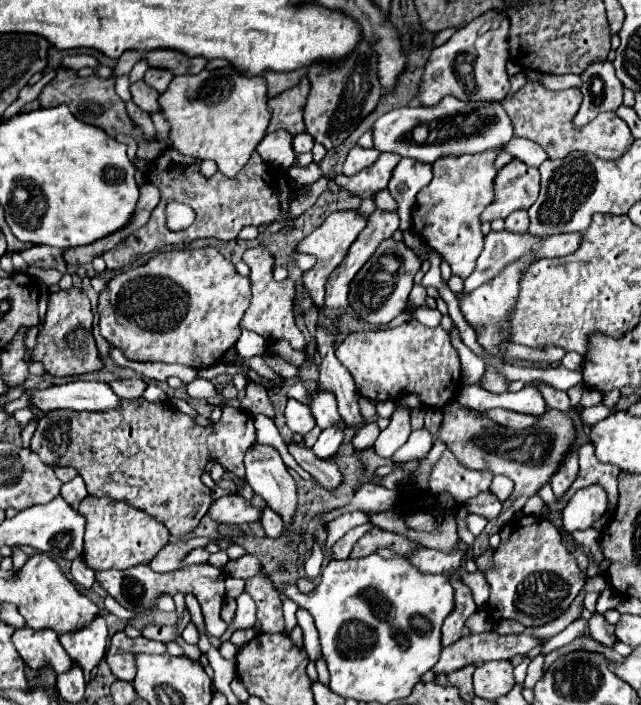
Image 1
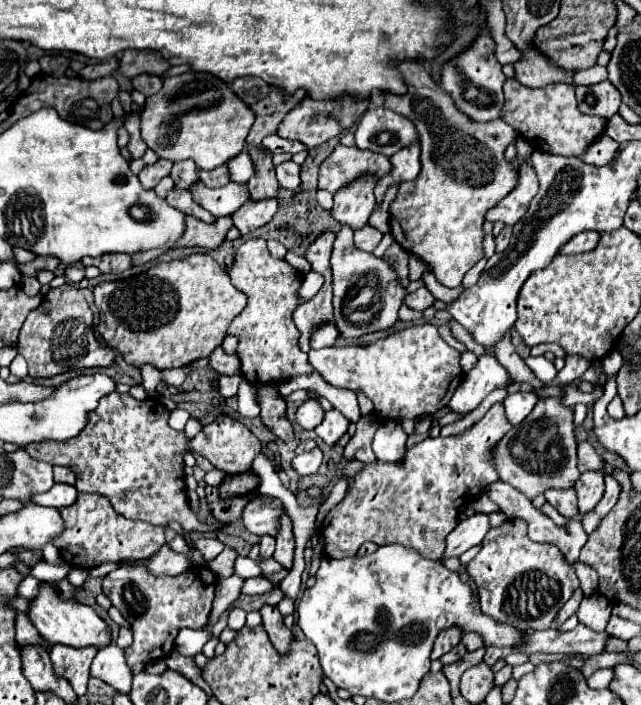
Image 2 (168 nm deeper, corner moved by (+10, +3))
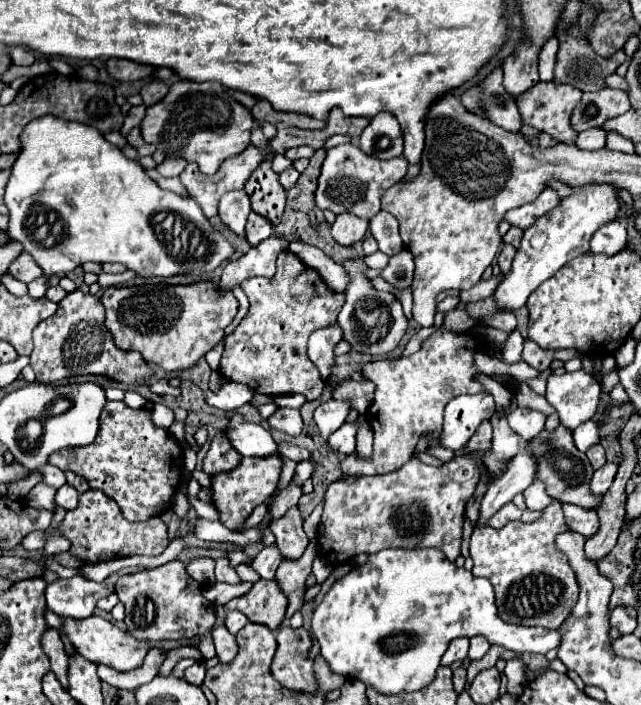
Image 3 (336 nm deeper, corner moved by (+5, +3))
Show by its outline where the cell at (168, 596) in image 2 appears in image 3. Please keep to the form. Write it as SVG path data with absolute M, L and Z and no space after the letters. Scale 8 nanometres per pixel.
M169 561L161 567L149 569L149 571L141 571L141 573L133 573L133 575L123 575L117 581L117 597L119 601L125 605L125 625L127 631L135 637L135 639L149 639L149 641L177 641L177 643L189 643L193 637L199 637L199 653L201 657L213 659L215 657L215 647L213 647L213 639L211 639L211 629L215 625L215 607L199 593L199 583L193 581L187 571L185 565L181 561Z

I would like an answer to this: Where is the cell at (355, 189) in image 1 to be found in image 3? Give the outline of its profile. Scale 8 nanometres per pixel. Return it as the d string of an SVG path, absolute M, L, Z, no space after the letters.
M343 213L337 217L337 221L331 227L331 237L339 243L339 245L355 245L365 237L365 231L369 229L369 223L363 221L361 217Z

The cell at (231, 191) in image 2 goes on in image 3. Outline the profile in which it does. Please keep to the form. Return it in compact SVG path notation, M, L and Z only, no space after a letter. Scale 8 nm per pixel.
M229 191L219 201L219 219L233 233L241 237L243 237L243 229L245 229L249 213L251 213L251 205L245 191Z

